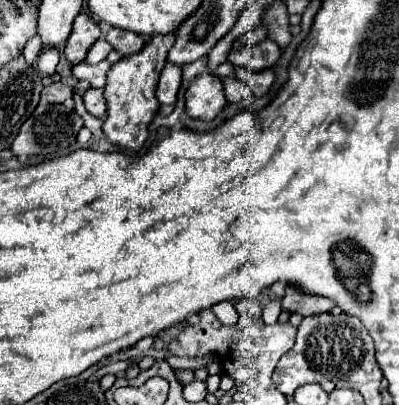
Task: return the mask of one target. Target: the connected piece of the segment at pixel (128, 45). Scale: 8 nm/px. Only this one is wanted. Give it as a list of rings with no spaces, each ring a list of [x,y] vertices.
[[[111,28],[105,38],[121,56],[139,52],[143,48],[143,44],[147,42],[147,38],[141,36],[141,34],[133,34],[133,32],[127,32],[127,30],[117,30],[117,28]]]

